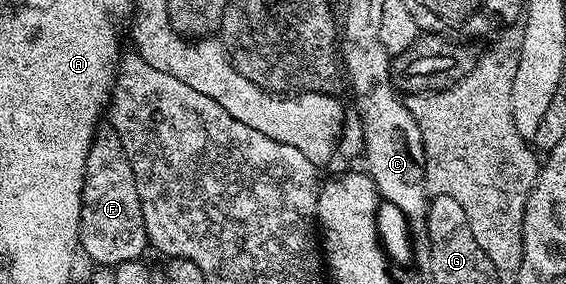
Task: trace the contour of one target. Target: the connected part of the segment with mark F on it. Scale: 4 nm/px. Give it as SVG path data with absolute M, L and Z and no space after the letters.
M110 124L100 125L91 141L83 185L79 244L82 253L87 253L99 268L114 268L131 260L140 260L149 250L133 168L129 168L129 156L125 156L125 148L121 148L121 136L117 136Z

